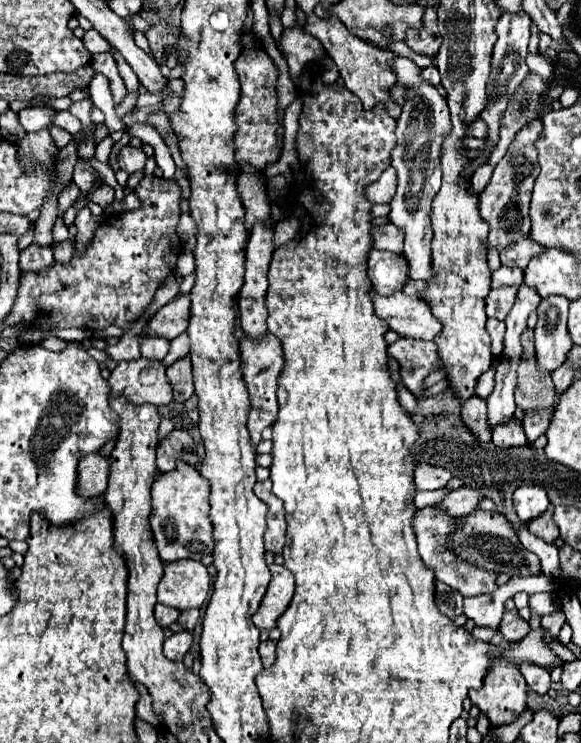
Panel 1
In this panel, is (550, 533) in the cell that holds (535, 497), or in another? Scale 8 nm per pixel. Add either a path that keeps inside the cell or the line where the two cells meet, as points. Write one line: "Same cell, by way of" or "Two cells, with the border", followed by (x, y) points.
Two cells, with the border (526, 525), (529, 522), (531, 522), (531, 520), (534, 520), (535, 518), (539, 518), (539, 516), (542, 516), (549, 509), (550, 505)

